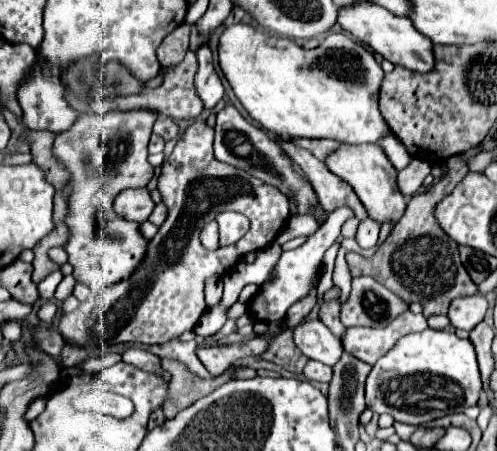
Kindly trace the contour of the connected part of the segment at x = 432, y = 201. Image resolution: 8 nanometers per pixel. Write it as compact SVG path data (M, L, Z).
M472 147L468 153L450 157L446 161L448 171L444 173L444 177L438 183L434 183L430 189L426 189L424 193L416 193L410 199L404 217L400 219L400 223L394 225L388 239L376 249L376 253L370 259L350 251L346 255L346 263L348 263L352 277L370 275L376 281L384 281L384 287L388 287L392 293L396 293L406 303L418 301L424 307L426 317L446 315L450 303L456 297L476 295L478 287L476 283L472 283L472 279L468 277L458 257L458 245L440 229L440 225L436 223L432 215L432 207L442 199L442 195L448 195L452 187L460 183L460 179L464 179L464 175L470 171L468 159L478 153L480 153L480 147Z

